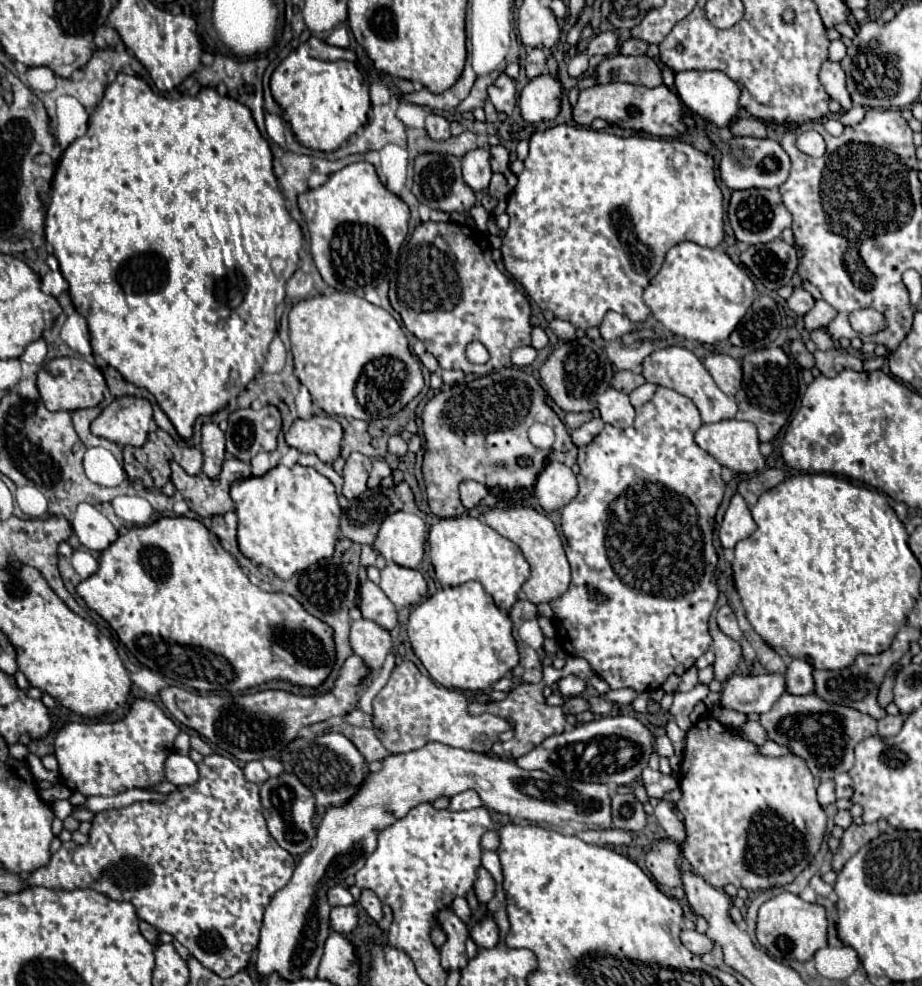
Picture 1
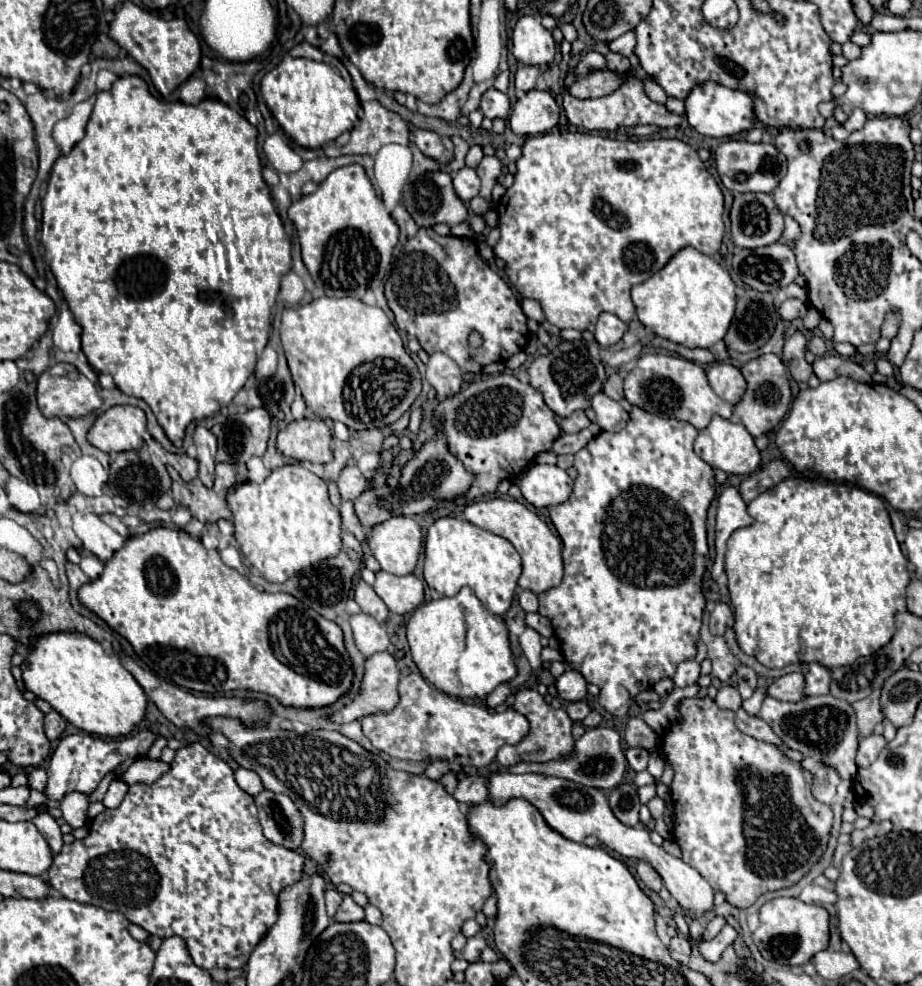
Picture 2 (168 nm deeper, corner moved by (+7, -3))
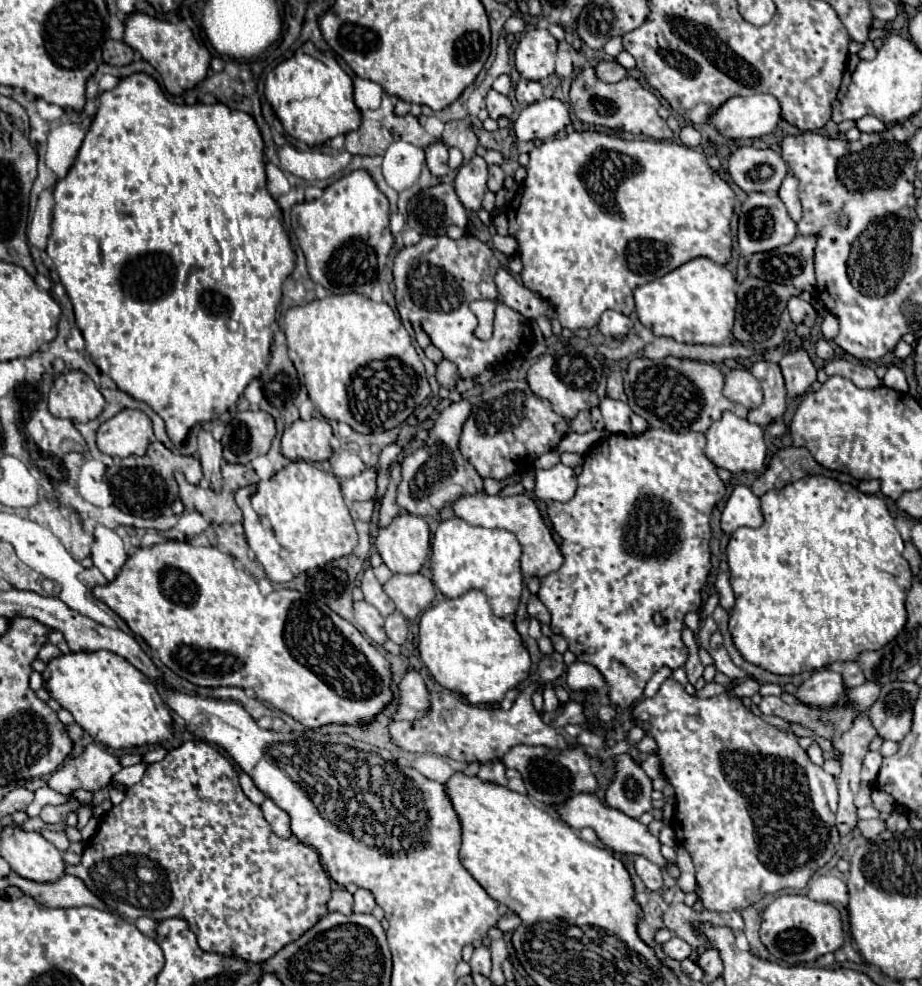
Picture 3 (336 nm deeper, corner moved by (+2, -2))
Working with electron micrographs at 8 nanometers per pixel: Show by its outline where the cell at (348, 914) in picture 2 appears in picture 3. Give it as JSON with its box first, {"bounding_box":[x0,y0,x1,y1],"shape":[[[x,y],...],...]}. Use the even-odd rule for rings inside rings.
{"bounding_box":[354,888,376,914],"shape":[[[358,888],[358,892],[354,894],[354,912],[362,912],[362,914],[372,914],[376,902],[370,890]]]}

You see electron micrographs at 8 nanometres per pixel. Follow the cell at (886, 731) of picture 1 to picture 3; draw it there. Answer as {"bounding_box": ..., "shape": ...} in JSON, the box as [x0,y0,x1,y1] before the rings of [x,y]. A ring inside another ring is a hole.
{"bounding_box":[862,752,882,786],"shape":[[[868,752],[864,758],[864,764],[862,764],[862,782],[872,786],[878,776],[880,766],[882,766],[882,756],[878,752]]]}

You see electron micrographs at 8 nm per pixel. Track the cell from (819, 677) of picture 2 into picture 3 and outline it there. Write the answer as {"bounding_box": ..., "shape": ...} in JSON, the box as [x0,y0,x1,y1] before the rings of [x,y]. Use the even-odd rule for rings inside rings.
{"bounding_box":[844,662,866,688],"shape":[[[848,662],[848,664],[844,664],[844,680],[846,680],[846,684],[852,686],[852,688],[866,682],[864,672],[860,670],[860,664],[858,664],[858,662]]]}

